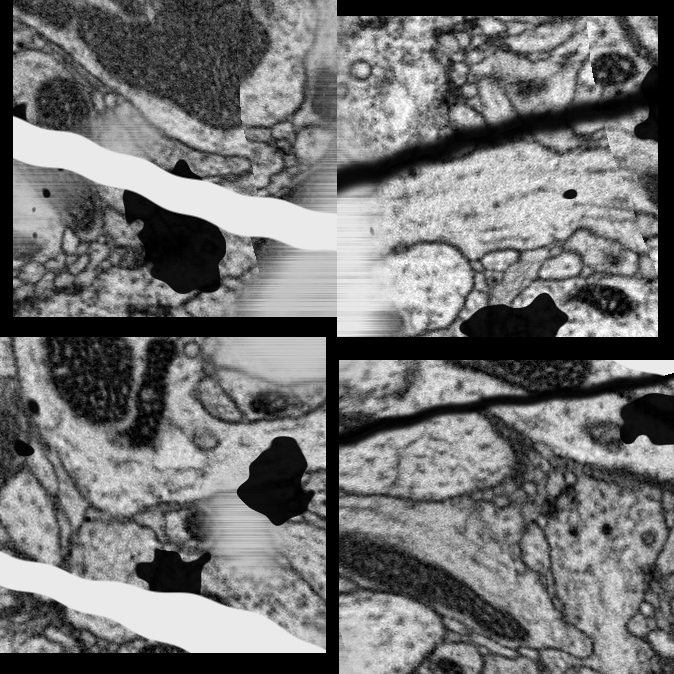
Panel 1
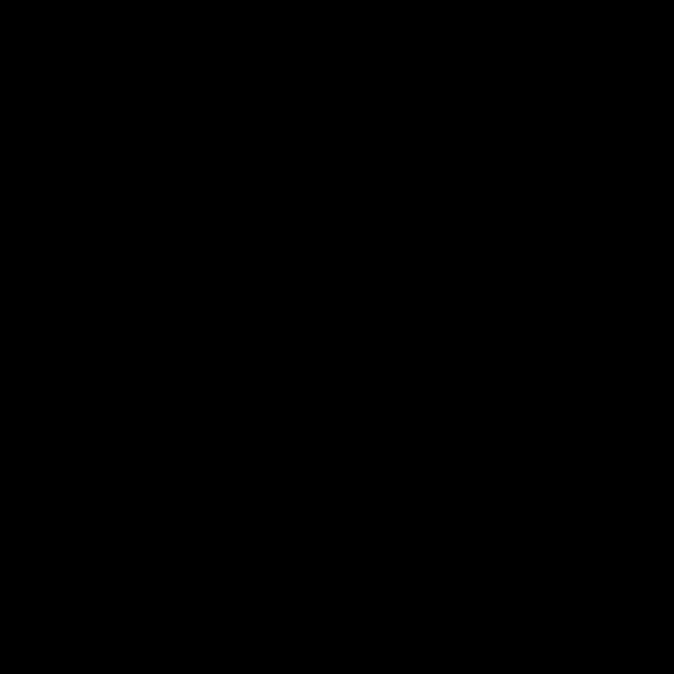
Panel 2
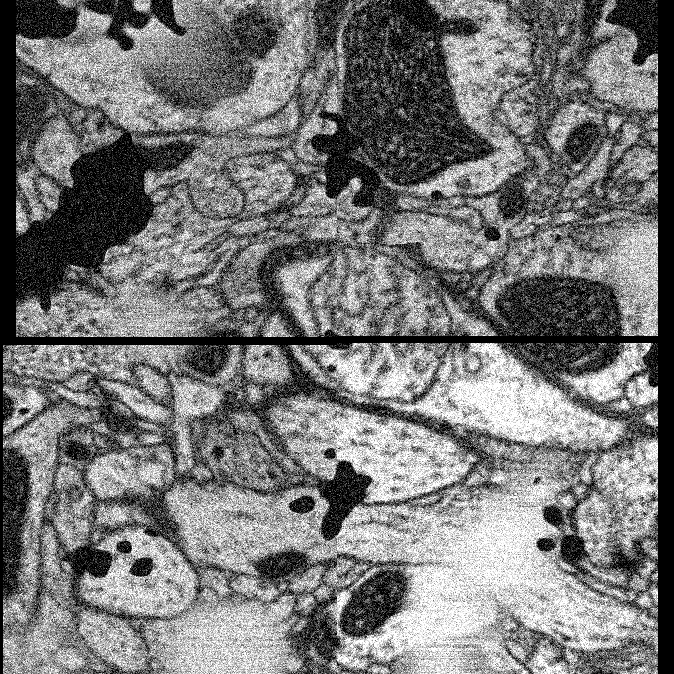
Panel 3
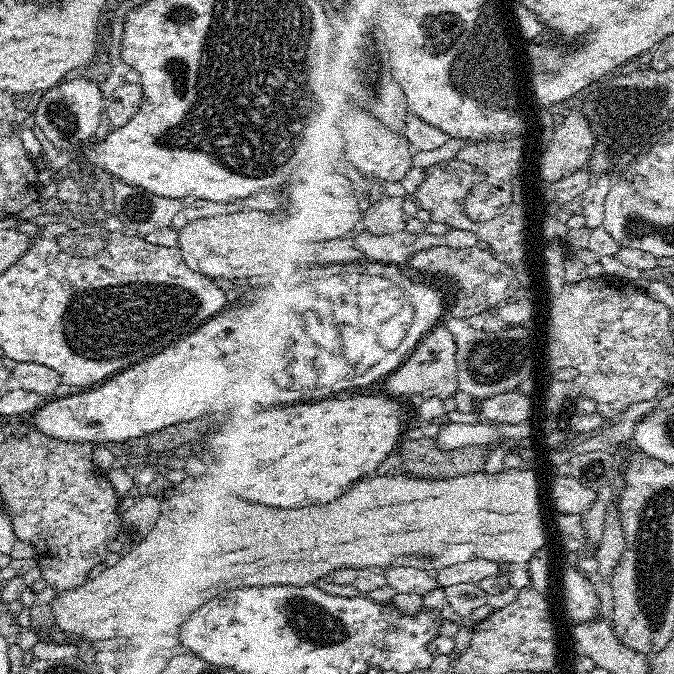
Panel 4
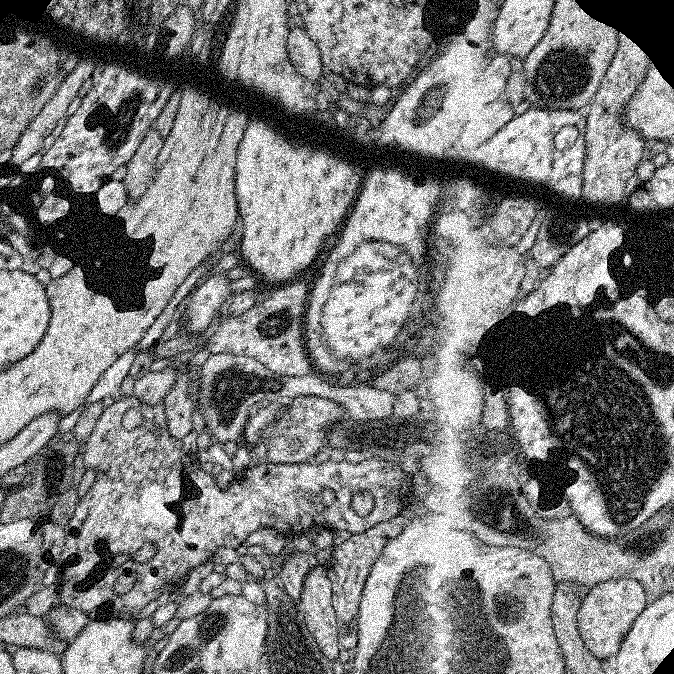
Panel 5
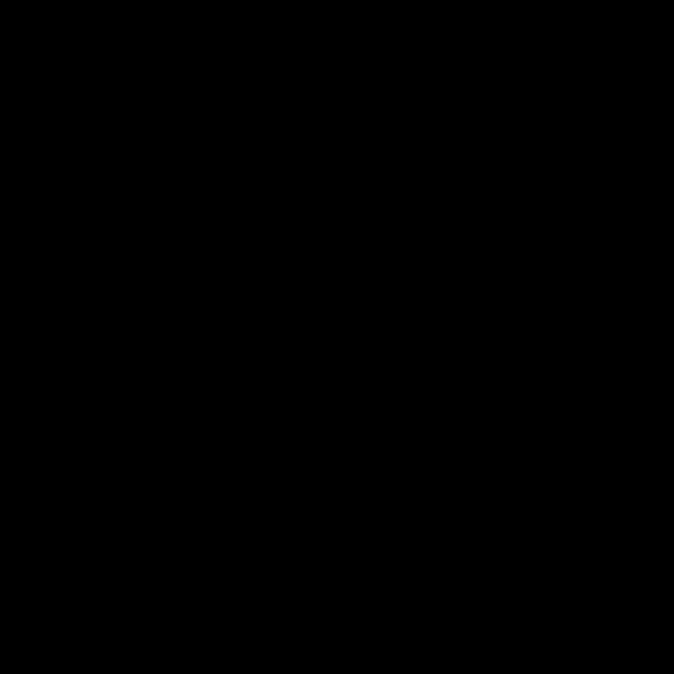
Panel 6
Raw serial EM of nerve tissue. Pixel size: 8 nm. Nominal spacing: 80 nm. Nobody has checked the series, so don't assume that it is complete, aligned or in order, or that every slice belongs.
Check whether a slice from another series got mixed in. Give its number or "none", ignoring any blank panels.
none

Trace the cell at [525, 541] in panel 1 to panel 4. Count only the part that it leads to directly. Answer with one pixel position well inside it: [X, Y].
[137, 521]

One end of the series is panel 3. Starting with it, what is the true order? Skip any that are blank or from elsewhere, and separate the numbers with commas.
3, 4, 5, 1

